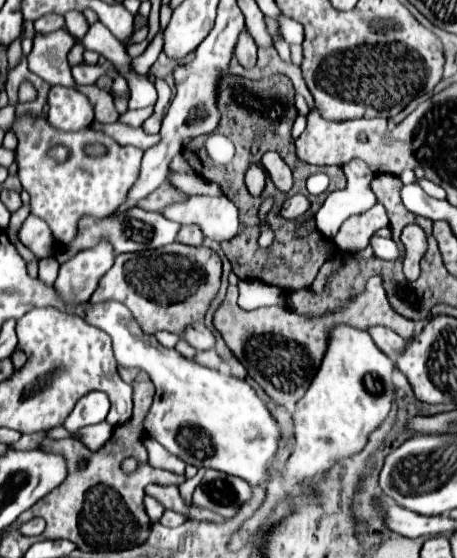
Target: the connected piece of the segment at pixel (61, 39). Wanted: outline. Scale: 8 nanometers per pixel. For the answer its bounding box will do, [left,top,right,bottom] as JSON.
[28,31,76,87]

